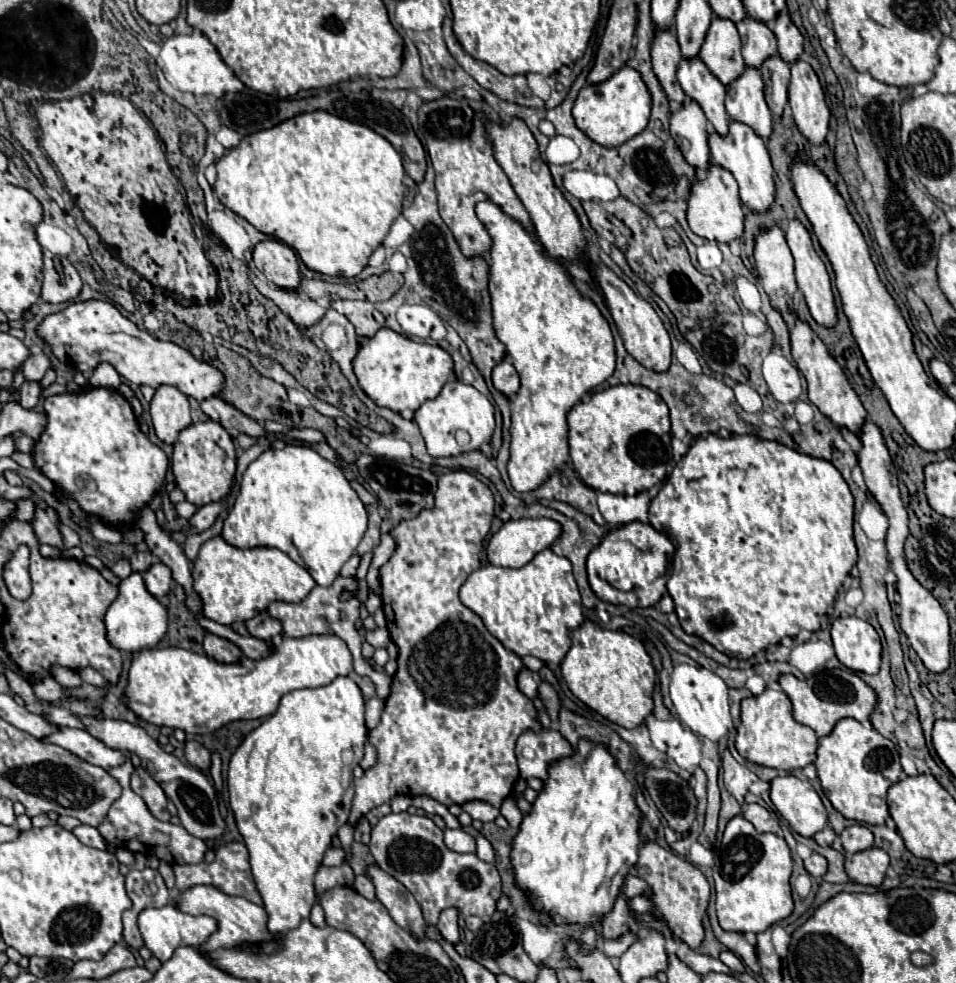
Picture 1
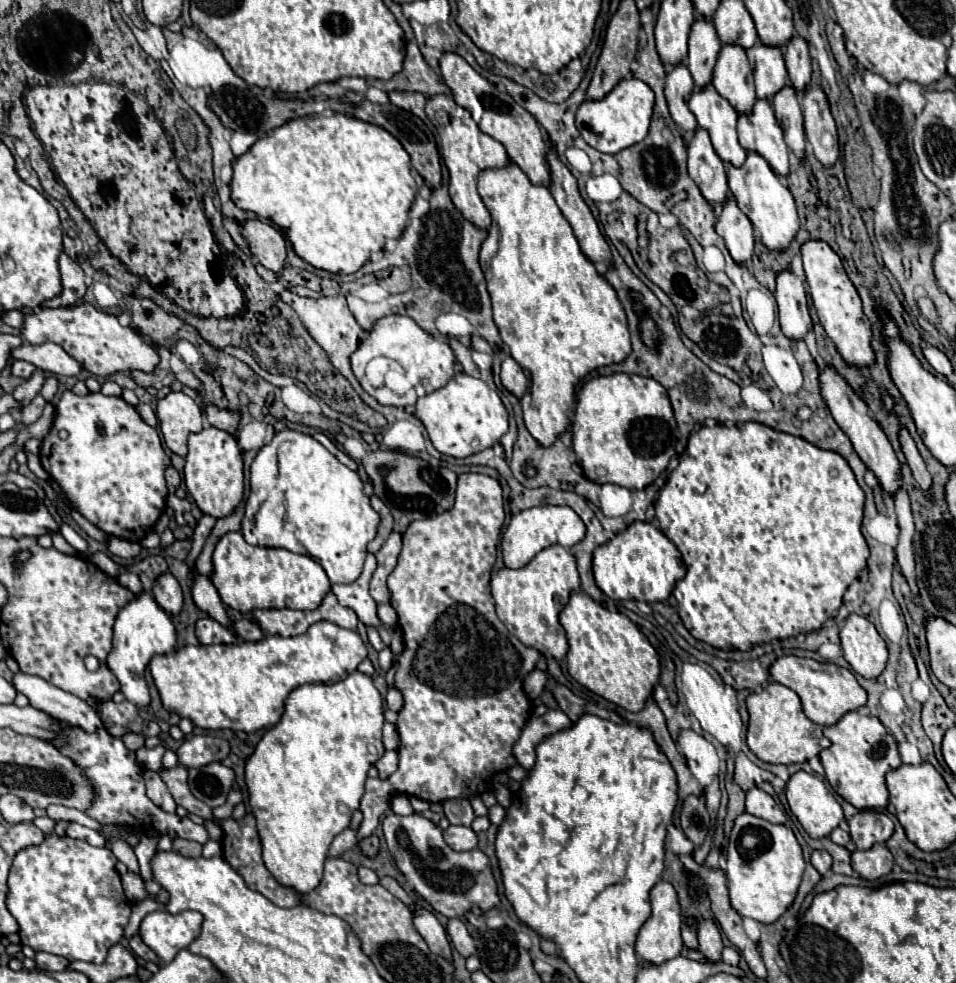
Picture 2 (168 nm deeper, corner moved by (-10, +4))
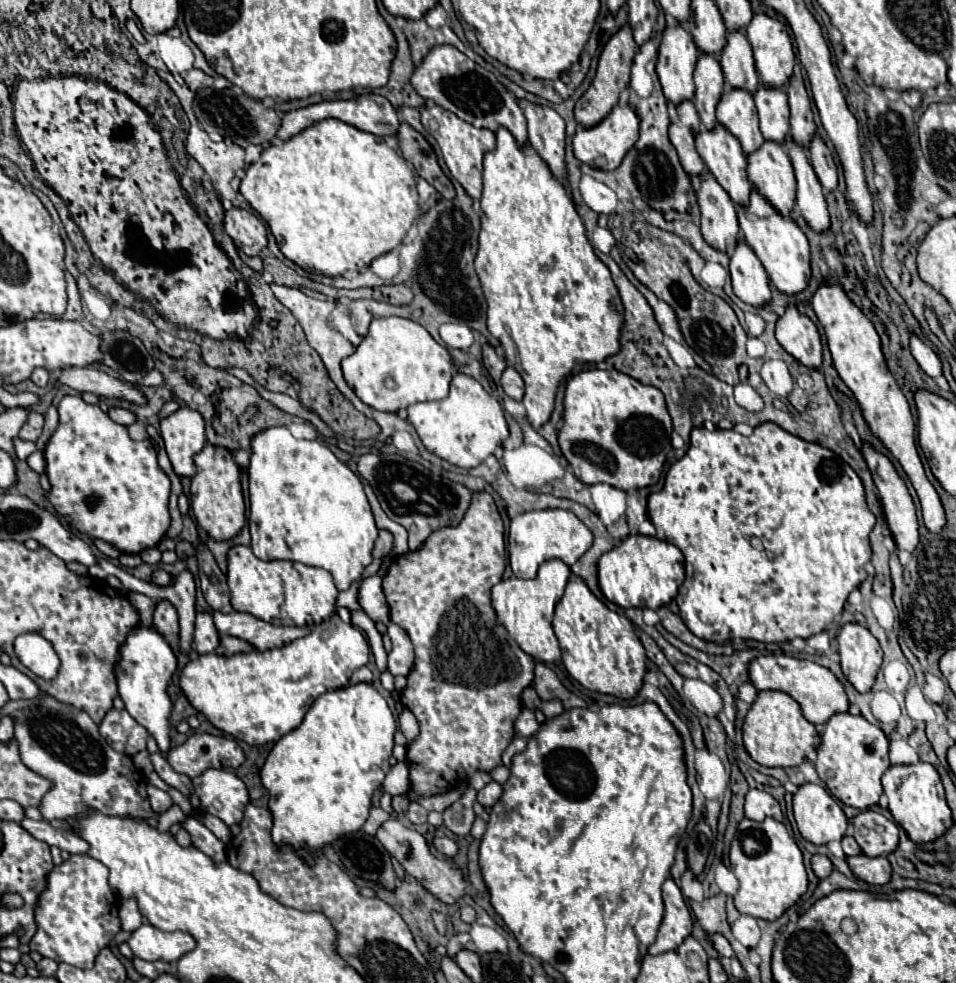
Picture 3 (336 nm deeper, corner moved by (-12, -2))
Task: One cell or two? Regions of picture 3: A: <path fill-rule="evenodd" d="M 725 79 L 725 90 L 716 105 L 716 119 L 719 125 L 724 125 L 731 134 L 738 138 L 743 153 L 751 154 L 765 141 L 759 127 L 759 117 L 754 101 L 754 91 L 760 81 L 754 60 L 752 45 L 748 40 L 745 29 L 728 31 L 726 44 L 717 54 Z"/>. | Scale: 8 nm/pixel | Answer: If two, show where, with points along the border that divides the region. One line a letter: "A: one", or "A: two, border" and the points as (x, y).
A: two, border (726, 84), (741, 87), (752, 94)

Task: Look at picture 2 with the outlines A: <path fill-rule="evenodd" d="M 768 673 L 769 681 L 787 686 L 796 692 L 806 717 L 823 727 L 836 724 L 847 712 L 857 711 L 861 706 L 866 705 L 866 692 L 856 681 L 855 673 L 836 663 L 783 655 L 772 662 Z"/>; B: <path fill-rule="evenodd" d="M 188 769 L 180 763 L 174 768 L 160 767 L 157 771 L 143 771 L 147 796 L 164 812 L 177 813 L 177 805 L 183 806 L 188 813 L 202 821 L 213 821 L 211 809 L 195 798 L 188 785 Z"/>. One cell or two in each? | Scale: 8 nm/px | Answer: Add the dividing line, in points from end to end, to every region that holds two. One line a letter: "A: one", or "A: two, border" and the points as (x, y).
A: one
B: two, border (157, 770), (159, 777), (177, 804)

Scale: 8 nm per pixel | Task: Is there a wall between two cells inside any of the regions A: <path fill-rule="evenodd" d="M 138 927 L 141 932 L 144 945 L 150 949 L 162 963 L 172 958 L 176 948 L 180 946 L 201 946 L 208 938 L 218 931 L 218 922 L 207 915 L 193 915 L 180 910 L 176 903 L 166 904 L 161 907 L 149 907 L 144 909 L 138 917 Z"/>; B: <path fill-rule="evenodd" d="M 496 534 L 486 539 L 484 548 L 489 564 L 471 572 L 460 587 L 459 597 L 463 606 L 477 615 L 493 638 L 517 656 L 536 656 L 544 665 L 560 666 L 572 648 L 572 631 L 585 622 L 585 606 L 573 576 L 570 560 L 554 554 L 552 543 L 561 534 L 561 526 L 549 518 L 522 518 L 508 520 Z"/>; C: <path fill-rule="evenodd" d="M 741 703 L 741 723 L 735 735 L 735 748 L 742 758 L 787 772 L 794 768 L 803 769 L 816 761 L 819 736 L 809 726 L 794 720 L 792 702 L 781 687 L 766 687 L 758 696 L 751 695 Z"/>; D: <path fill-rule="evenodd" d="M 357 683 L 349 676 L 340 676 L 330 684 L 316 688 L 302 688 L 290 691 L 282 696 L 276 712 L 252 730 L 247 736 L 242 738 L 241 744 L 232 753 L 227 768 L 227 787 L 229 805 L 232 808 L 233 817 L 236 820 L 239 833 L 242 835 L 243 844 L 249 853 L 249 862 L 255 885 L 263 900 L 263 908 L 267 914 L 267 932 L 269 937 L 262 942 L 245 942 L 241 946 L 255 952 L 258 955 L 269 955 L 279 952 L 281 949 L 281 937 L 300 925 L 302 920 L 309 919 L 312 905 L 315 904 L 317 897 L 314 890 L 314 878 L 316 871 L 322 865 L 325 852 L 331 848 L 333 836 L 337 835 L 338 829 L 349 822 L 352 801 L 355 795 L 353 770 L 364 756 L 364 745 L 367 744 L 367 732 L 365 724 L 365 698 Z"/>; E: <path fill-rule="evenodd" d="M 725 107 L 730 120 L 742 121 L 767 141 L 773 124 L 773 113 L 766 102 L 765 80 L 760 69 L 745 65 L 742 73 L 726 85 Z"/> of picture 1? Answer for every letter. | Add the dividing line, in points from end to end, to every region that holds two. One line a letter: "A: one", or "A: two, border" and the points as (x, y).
A: one
B: two, border (550, 548), (545, 547), (538, 551), (526, 563), (517, 568), (489, 563)
C: one
D: one
E: one

